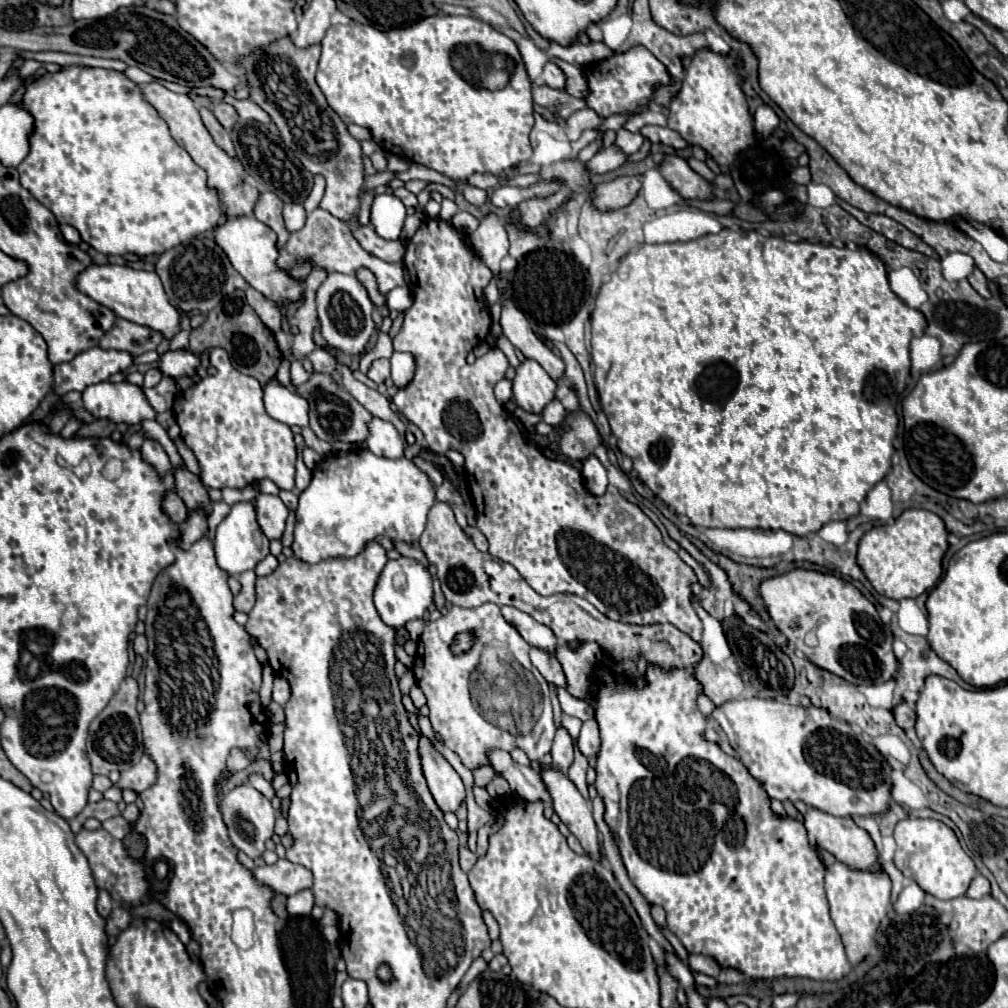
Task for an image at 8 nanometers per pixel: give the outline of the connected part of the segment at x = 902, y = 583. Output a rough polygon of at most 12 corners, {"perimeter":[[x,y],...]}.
{"perimeter":[[904,510],[858,542],[874,590],[916,598],[942,574],[944,522]]}

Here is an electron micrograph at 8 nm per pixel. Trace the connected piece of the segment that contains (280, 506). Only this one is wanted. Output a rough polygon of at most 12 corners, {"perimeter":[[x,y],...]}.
{"perimeter":[[260,494],[258,524],[272,538],[282,538],[288,508],[278,496]]}

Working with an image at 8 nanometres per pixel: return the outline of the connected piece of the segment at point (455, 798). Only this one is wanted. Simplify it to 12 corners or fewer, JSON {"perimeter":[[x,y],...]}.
{"perimeter":[[420,738],[428,788],[442,812],[466,800],[458,772]]}

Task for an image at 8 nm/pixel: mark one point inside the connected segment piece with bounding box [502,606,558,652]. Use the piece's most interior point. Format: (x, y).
(536, 634)

